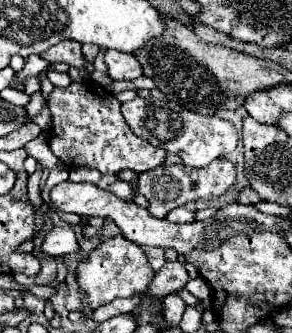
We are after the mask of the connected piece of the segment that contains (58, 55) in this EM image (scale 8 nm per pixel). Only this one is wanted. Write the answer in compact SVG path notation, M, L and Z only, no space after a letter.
M62 41L60 45L54 45L52 49L44 51L42 57L50 63L68 63L72 67L86 67L88 71L92 71L92 63L88 63L84 57L82 57L82 45L76 43L76 41Z

